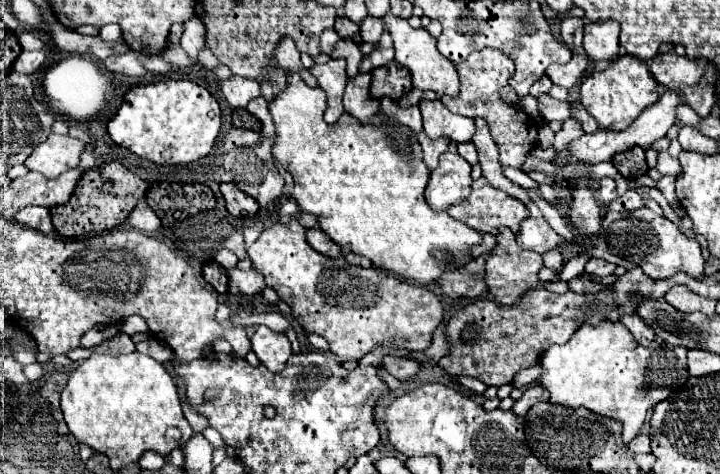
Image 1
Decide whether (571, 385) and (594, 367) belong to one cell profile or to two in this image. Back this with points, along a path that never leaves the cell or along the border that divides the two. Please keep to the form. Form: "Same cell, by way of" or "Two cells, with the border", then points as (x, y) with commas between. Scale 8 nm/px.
Same cell, by way of (579, 372)

